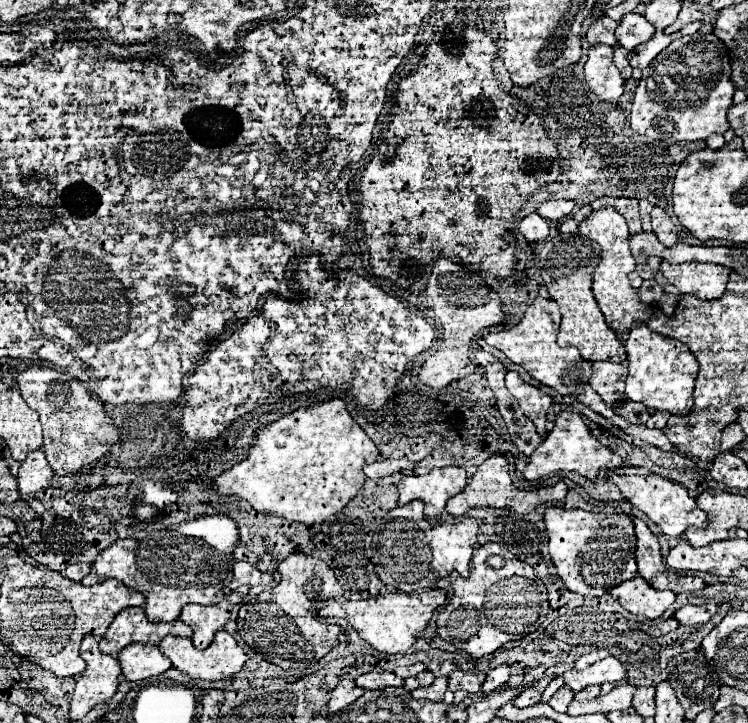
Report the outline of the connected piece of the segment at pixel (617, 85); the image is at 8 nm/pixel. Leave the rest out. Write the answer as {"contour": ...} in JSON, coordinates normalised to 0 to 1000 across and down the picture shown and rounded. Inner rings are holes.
{"contour":[[[789,64],[781,89],[781,105],[789,124],[810,141],[826,141],[834,127],[834,108],[818,86],[816,64]]]}

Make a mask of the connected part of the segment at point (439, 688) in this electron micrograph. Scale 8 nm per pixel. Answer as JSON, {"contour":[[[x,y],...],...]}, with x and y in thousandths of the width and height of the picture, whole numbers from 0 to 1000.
{"contour":[[[588,935],[575,949],[553,954],[551,965],[570,965],[570,968],[578,968],[578,971],[591,971],[594,957],[596,957],[596,946],[599,946],[599,941],[594,935]]]}

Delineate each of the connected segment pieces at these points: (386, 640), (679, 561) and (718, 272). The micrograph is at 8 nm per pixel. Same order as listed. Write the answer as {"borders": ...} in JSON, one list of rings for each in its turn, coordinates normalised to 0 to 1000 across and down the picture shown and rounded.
{"borders":[[[[564,816],[553,822],[513,822],[479,833],[468,833],[463,841],[463,858],[476,869],[484,885],[489,885],[500,899],[516,905],[537,905],[543,902],[553,885],[564,877],[578,846],[596,833],[596,816]]],[[[909,747],[890,769],[890,783],[898,788],[944,791],[944,758],[925,758],[920,747]]],[[[885,360],[882,376],[909,404],[928,407],[939,415],[955,415],[968,407],[976,371],[960,365],[936,365],[936,362],[896,365]]]]}

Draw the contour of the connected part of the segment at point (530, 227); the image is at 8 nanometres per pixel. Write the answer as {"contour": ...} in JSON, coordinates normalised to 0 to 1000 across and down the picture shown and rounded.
{"contour":[[[717,293],[714,296],[706,296],[698,307],[695,307],[695,321],[698,326],[706,332],[706,335],[719,335],[719,332],[727,332],[733,326],[733,315],[735,310],[722,302]]]}

